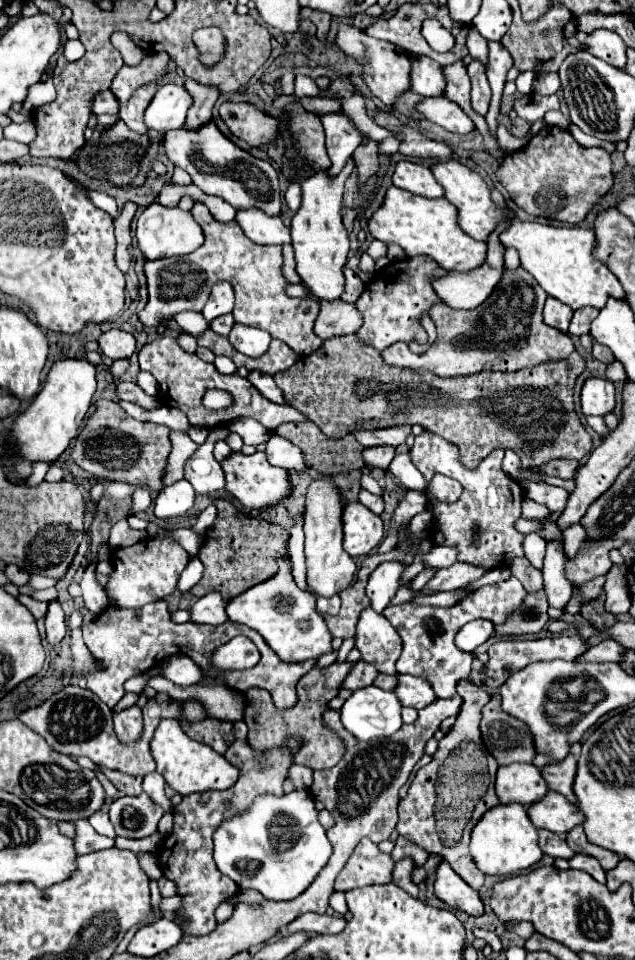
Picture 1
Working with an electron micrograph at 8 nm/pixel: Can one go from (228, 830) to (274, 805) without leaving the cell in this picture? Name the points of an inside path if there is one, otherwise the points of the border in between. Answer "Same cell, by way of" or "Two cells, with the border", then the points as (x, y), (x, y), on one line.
Same cell, by way of (251, 824)

